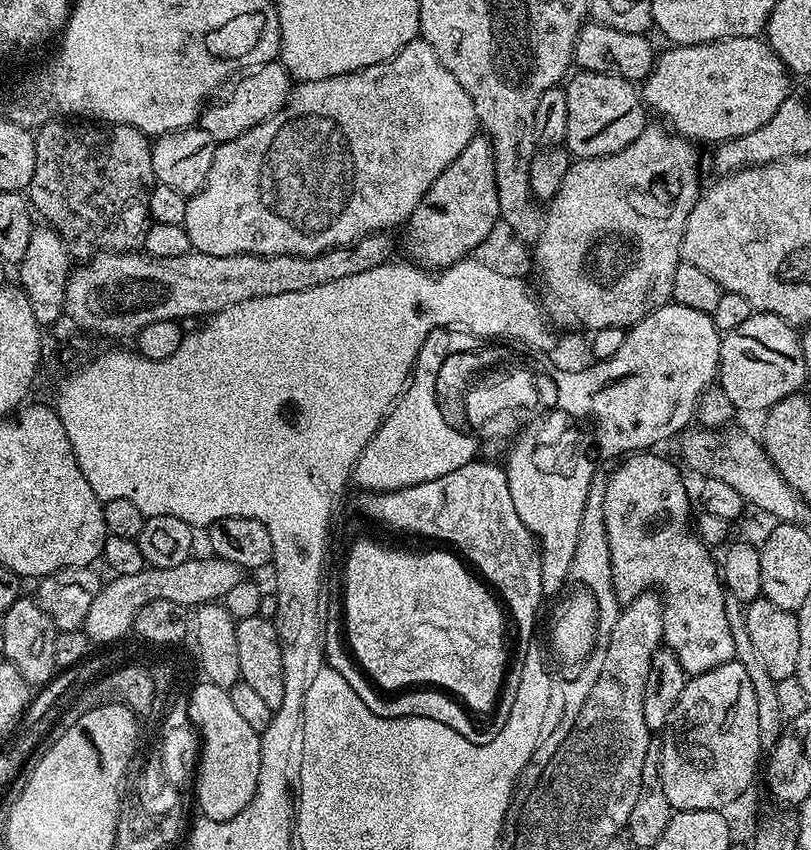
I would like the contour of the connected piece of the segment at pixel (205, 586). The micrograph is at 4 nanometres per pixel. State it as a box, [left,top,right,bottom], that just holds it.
[82,555,242,646]

